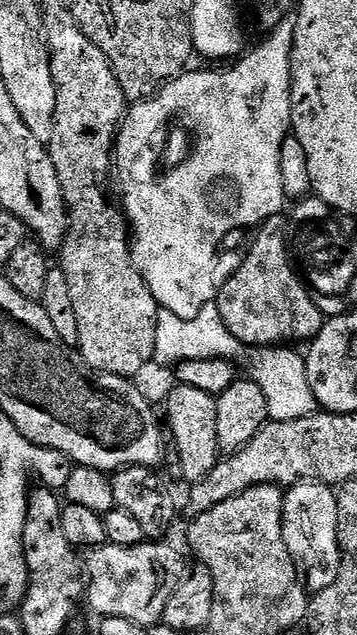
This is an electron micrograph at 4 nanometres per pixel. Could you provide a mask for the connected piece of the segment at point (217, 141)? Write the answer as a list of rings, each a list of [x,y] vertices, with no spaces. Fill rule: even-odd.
[[[289,18],[282,21],[278,27],[271,29],[268,36],[256,49],[245,51],[231,66],[224,66],[221,72],[192,72],[185,71],[177,80],[165,84],[156,95],[148,100],[133,103],[127,109],[124,123],[116,133],[116,147],[114,149],[114,168],[118,173],[118,188],[124,191],[123,211],[130,225],[130,243],[132,246],[132,261],[136,269],[142,274],[146,286],[150,286],[150,294],[154,294],[157,304],[163,311],[178,314],[178,318],[192,320],[207,304],[213,303],[219,296],[222,286],[236,273],[237,261],[223,260],[219,256],[220,247],[224,239],[231,232],[240,232],[243,228],[259,229],[269,223],[286,205],[284,187],[282,186],[282,142],[292,131],[292,43],[294,42],[295,19]],[[144,128],[152,132],[148,136],[148,144],[144,144]],[[175,132],[185,132],[188,136],[180,136],[176,140]]]

